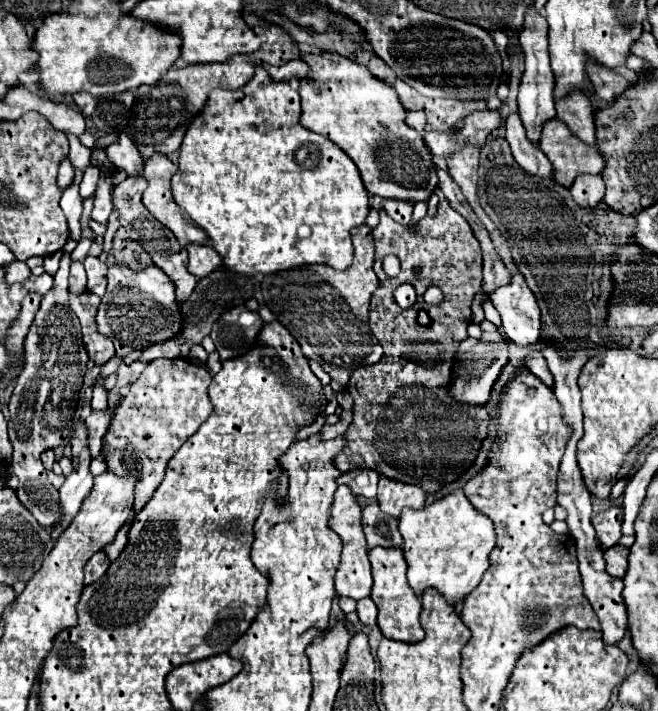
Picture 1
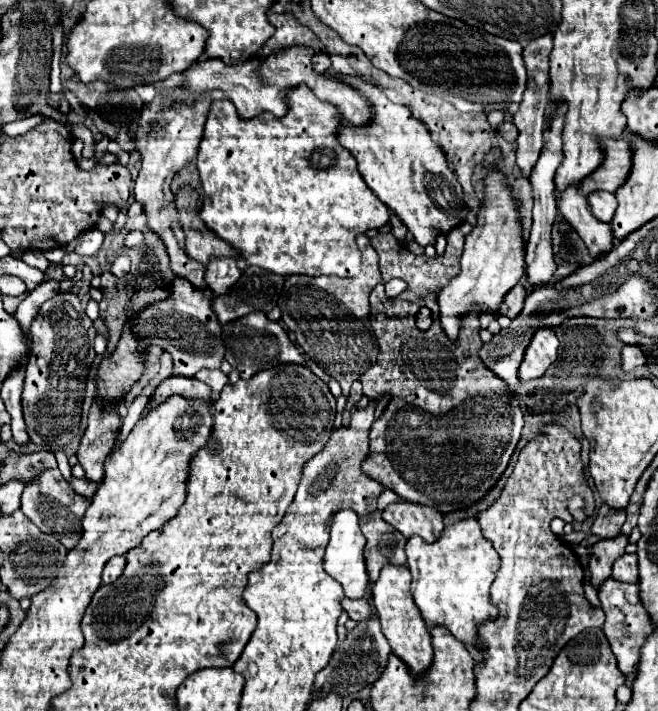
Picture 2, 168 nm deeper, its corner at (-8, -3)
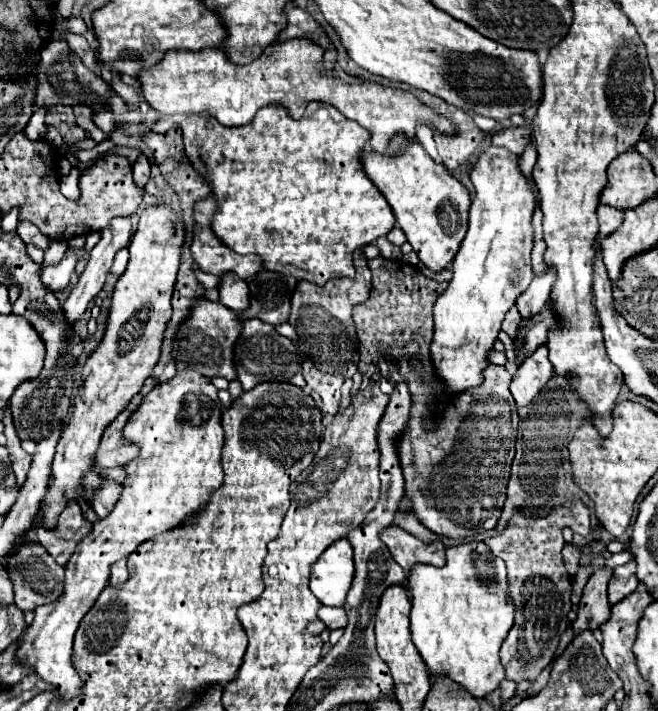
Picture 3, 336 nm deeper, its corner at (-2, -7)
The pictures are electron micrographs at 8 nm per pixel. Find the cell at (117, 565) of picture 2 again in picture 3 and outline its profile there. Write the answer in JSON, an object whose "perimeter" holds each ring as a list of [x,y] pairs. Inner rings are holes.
{"perimeter":[[[121,559],[117,561],[113,567],[111,567],[111,579],[109,579],[109,585],[117,587],[121,583],[125,583],[129,579],[129,571],[127,571],[127,559]]]}

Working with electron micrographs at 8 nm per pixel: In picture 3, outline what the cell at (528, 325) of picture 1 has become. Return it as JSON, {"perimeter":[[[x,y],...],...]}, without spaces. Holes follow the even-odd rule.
{"perimeter":[[[539,347],[529,359],[525,359],[511,381],[511,395],[517,403],[517,407],[529,405],[541,389],[547,385],[547,381],[553,377],[553,367],[547,357],[547,347]]]}

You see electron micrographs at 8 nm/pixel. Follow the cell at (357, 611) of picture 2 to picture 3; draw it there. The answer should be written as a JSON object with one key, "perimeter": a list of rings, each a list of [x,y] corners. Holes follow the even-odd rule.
{"perimeter":[[[321,607],[319,613],[317,613],[317,617],[325,623],[325,627],[329,631],[341,629],[347,623],[347,615],[345,615],[345,611],[341,607],[331,607],[331,609],[329,607]]]}

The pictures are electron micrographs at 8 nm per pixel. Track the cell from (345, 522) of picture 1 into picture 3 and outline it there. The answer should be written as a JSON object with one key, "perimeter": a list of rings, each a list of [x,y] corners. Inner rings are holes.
{"perimeter":[[[347,539],[335,541],[313,563],[309,587],[327,607],[343,607],[353,581],[353,549]]]}

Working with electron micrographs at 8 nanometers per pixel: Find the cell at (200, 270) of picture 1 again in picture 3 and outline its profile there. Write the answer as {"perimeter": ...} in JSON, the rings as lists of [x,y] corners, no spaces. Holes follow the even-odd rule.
{"perimeter":[[[229,273],[221,275],[219,301],[225,307],[229,307],[237,313],[245,311],[249,307],[249,287],[247,287],[247,283],[243,279],[239,279],[237,275],[229,275]]]}

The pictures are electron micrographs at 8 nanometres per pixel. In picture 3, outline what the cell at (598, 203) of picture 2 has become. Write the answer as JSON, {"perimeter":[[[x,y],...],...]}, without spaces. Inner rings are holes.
{"perimeter":[[[599,205],[599,209],[597,209],[597,217],[599,217],[601,237],[611,235],[611,233],[617,231],[619,225],[623,223],[623,211],[617,211],[617,209],[607,207],[607,205]]]}

